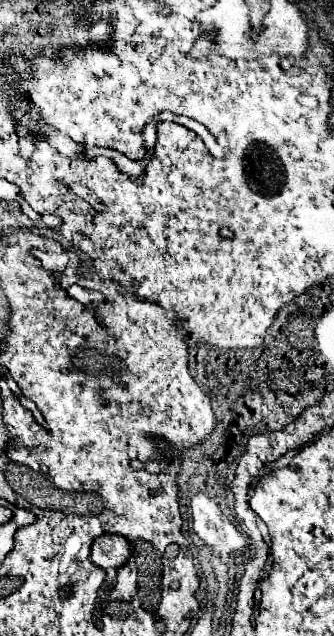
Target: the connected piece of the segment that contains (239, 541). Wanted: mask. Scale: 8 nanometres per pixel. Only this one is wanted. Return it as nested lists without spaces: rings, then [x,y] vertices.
[[[196,492],[192,496],[190,510],[192,530],[214,550],[242,550],[246,546],[246,538],[204,492]]]

